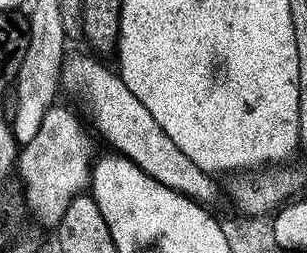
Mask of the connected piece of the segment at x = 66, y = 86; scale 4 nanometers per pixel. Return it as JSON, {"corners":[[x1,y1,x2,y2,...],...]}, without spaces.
{"corners":[[67,55,63,59,60,86,64,92,78,94,87,118,94,123,93,131,98,131,114,147,111,149,117,155,127,156,156,182,184,194,189,200,209,205,209,200,218,196,218,184,214,181,217,179,211,173,200,170,200,166,196,166,196,162,192,162,192,158,188,158,188,154,184,154,184,150,180,150,180,146,176,146,176,142,160,130,160,122,148,114,144,102,124,85,121,75,112,68,106,68,96,60,97,57,90,56]]}

